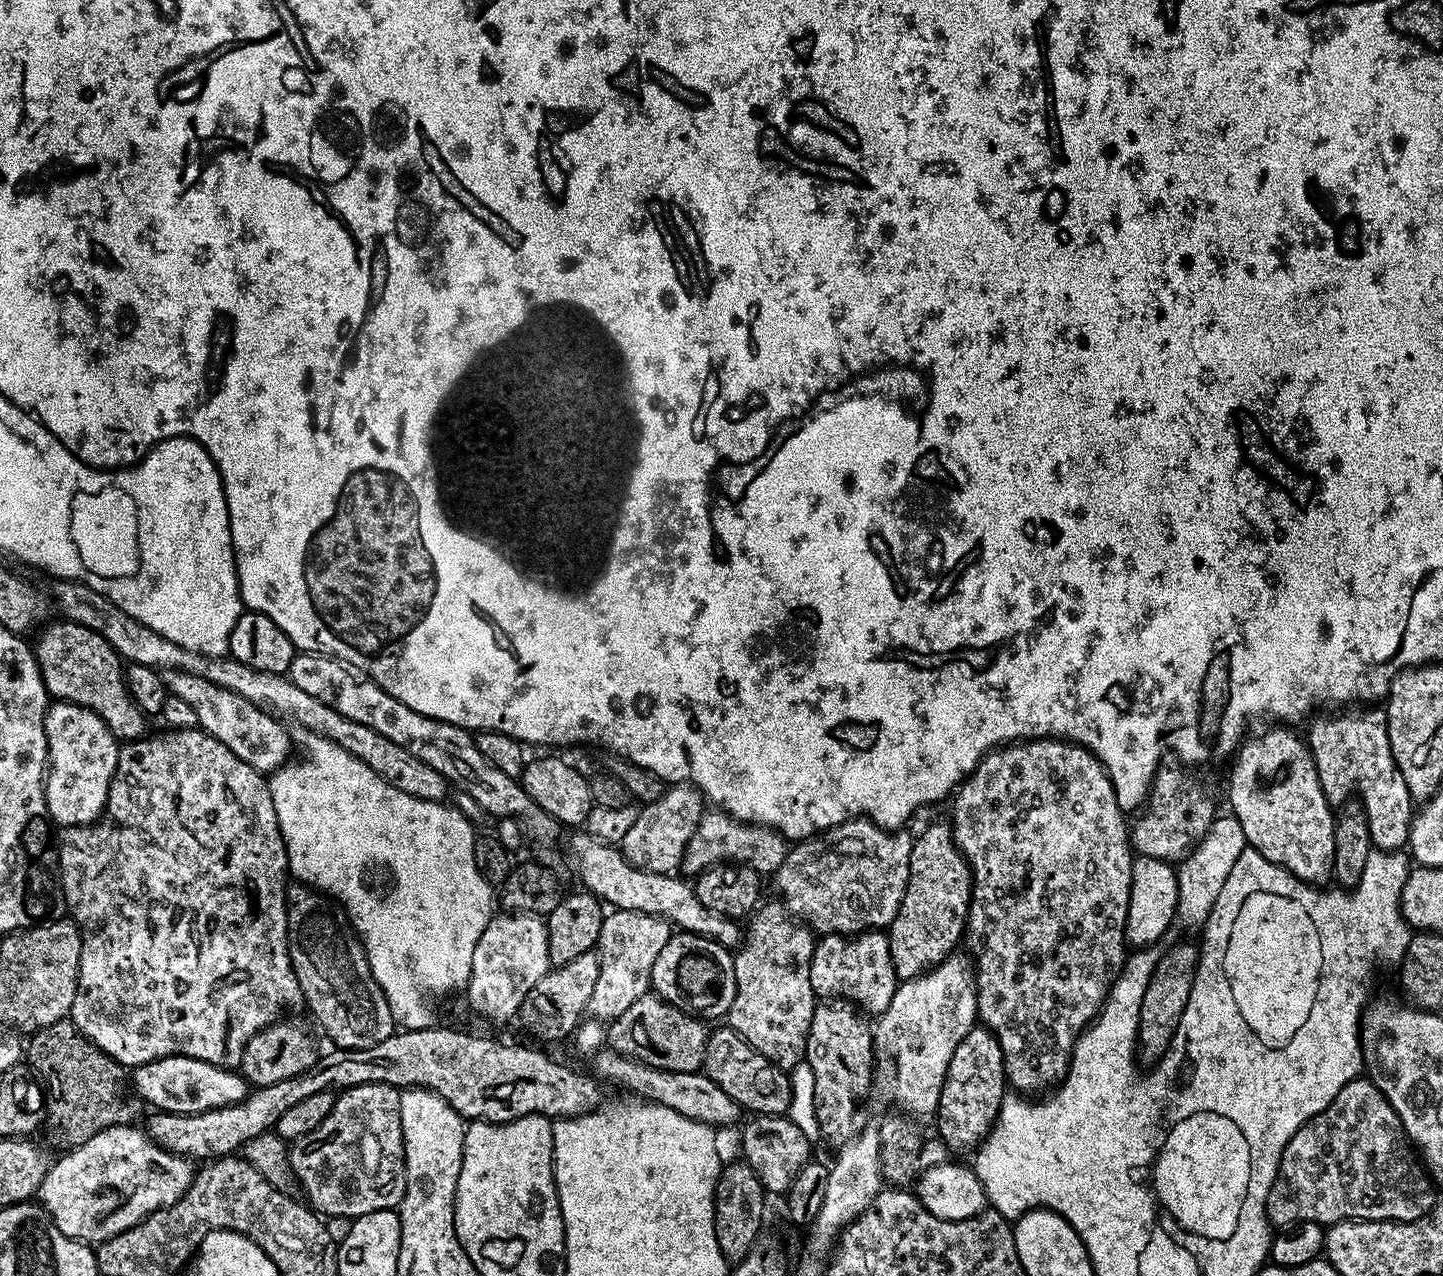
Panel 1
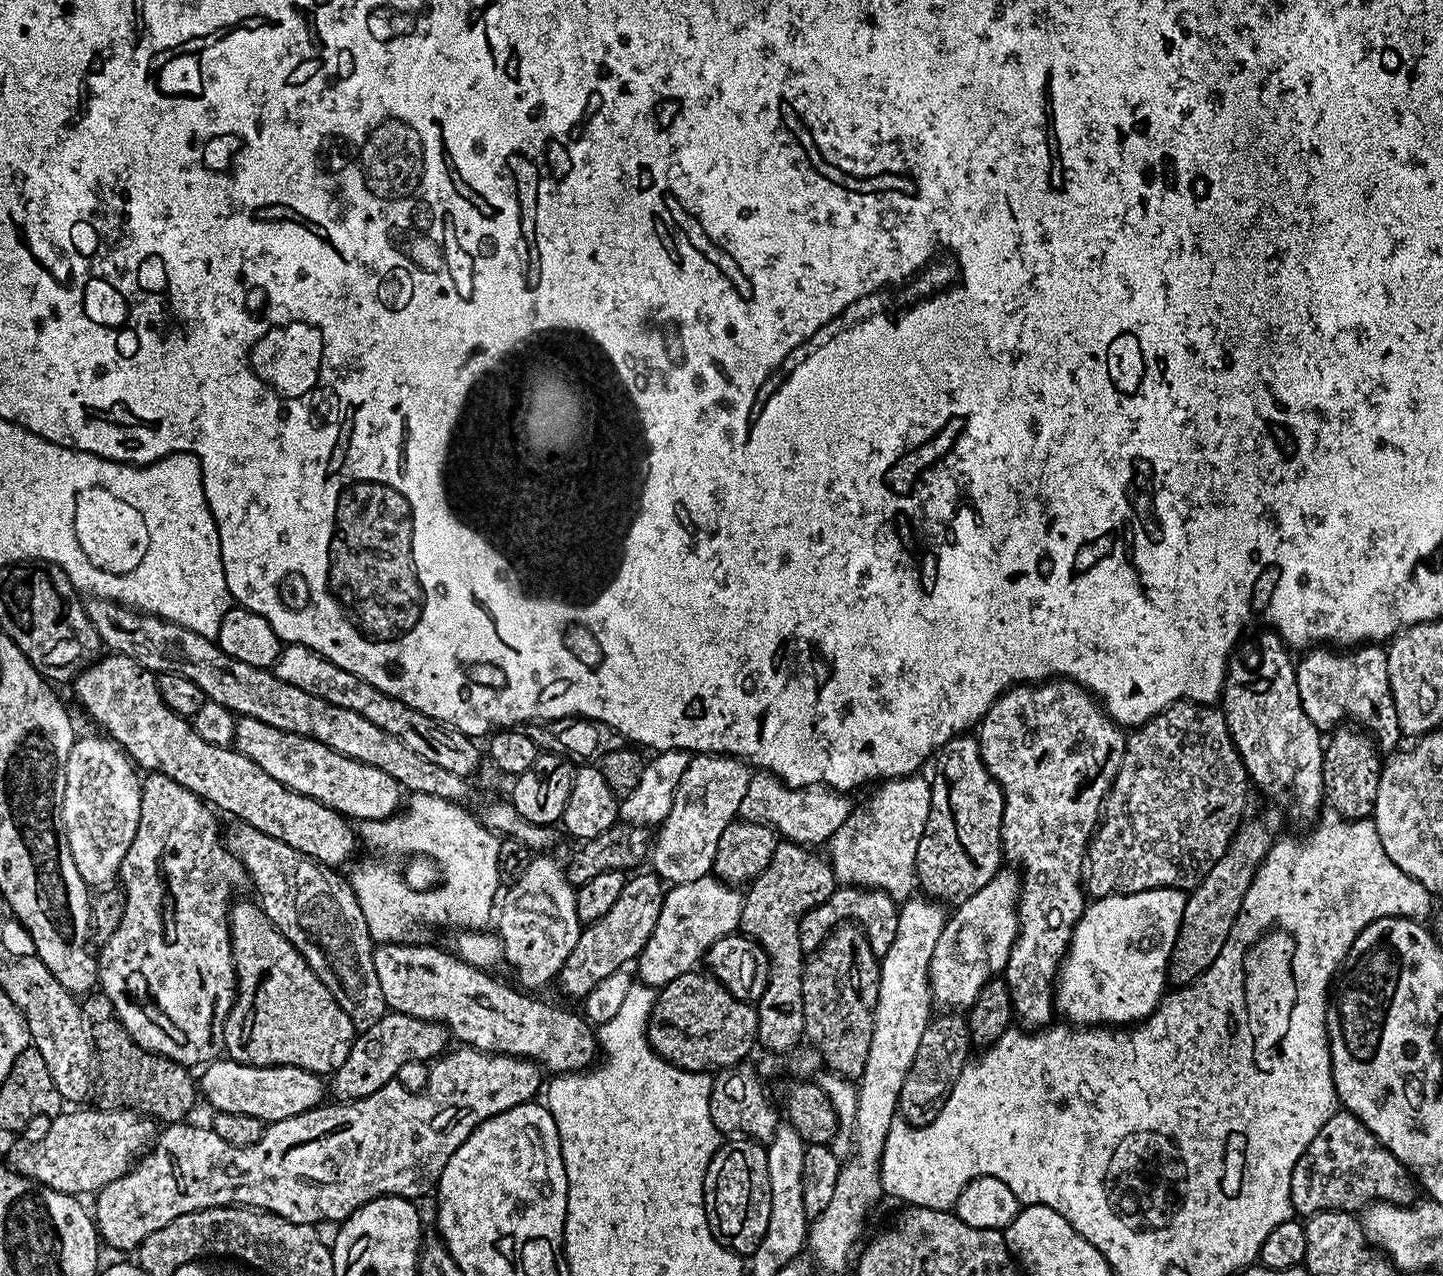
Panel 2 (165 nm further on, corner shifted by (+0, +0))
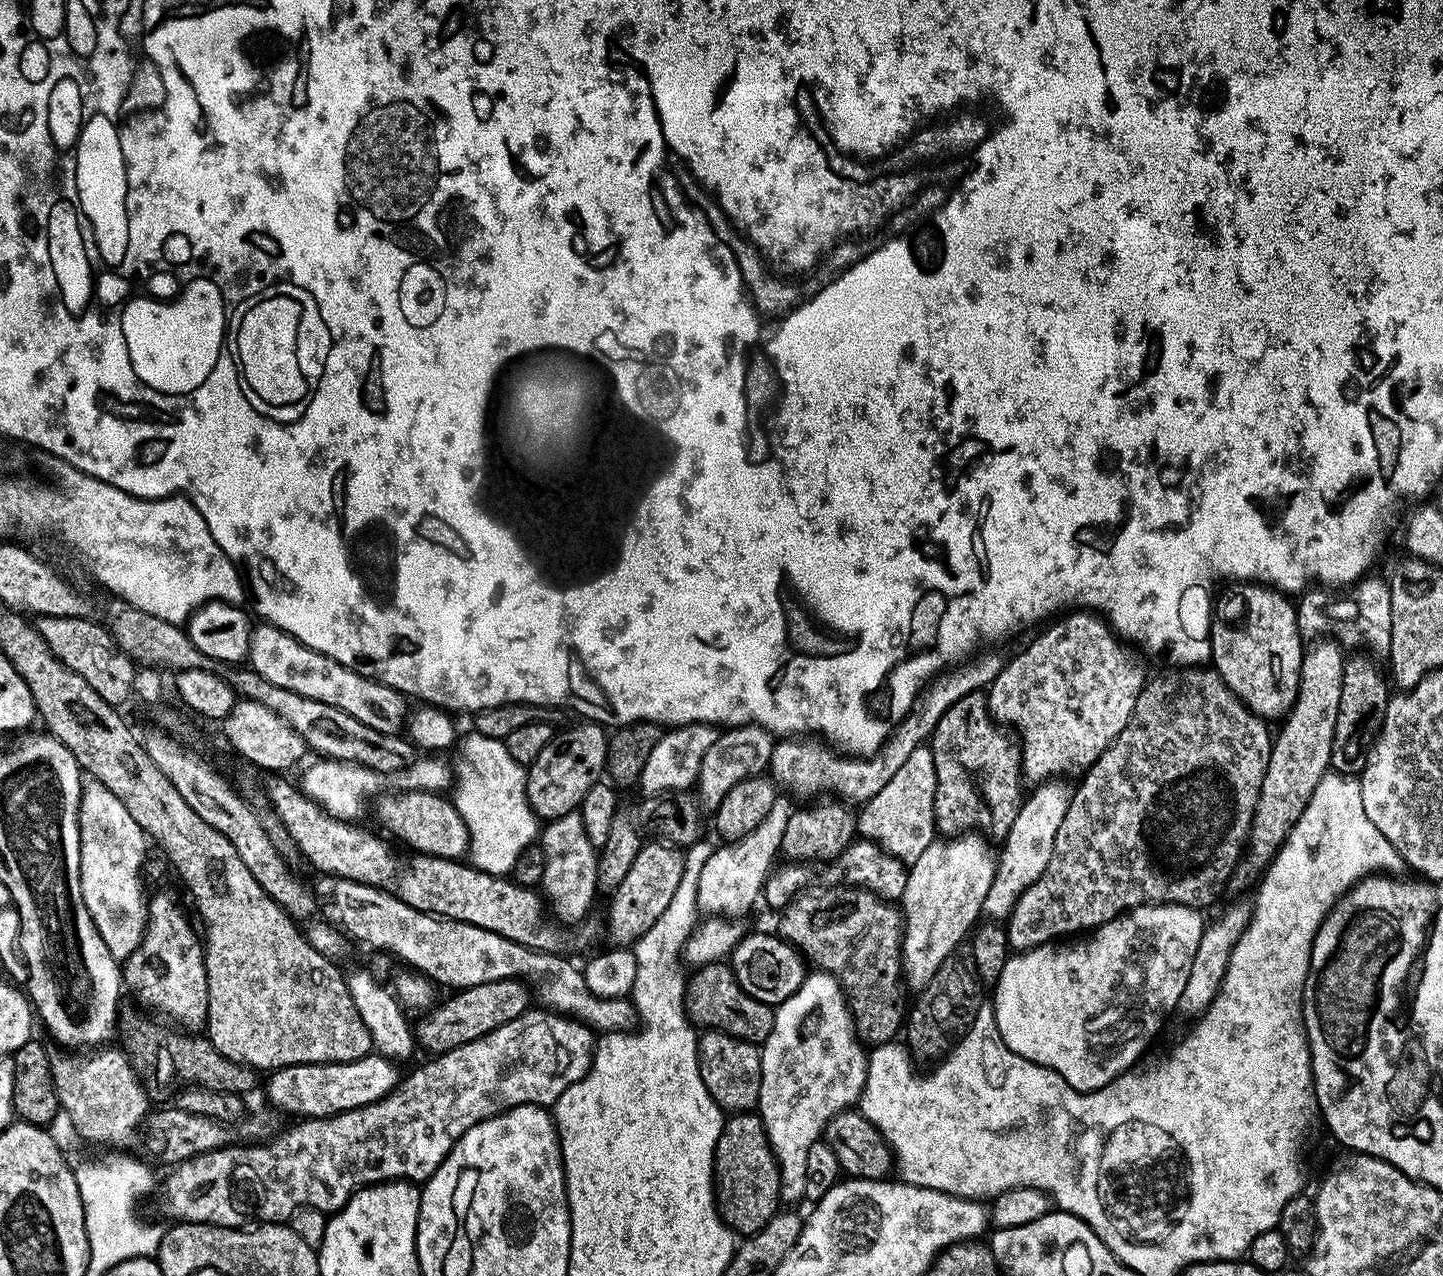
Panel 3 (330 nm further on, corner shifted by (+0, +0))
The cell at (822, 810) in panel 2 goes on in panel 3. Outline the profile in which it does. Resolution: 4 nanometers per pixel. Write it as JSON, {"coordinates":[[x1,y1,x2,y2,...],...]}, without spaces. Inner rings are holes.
{"coordinates":[[977,651,974,658,961,662,935,677,917,696,911,712,893,728,884,745,874,755,863,758,850,756,829,746,820,738,784,738,776,743,770,754,768,768,772,779,781,789,789,788,784,790,793,797,820,798,825,794,831,794,852,806,867,804,870,798,874,798,874,794,878,794,878,790,882,790,882,786,886,786,886,782,890,782,890,778,894,778,894,774,906,762,906,758,910,758,910,754,914,754,914,750,931,737,942,714,946,714,946,710,950,710,950,706,954,706,958,698,987,689,988,685,994,682,994,678,1002,674,1006,656,1000,652,984,651]]}

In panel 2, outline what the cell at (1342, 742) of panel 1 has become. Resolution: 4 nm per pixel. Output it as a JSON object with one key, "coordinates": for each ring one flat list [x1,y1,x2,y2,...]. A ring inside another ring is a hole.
{"coordinates":[[1376,642,1336,650,1340,652,1331,652,1328,648,1331,647,1313,646,1301,655,1304,656,1301,660,1295,661,1298,698,1302,698,1306,718,1316,728,1332,730,1343,721,1340,720,1343,716,1349,716,1352,719,1349,721,1370,733,1381,753,1391,753,1401,743,1402,733,1390,690,1387,651]]}

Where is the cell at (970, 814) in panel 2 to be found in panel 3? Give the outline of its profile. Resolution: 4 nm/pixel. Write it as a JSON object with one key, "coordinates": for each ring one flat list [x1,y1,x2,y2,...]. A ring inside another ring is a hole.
{"coordinates":[[977,690,958,698,958,702,942,714,931,734,930,747,936,771,934,818,937,833,951,838,979,830,993,841,1003,841,1010,826,1014,826,1022,803,1020,745,1017,737,997,724,990,714,987,695]]}

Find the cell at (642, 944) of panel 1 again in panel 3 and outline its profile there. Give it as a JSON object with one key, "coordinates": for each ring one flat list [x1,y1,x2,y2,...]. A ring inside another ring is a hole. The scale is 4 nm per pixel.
{"coordinates":[[777,795,766,818,762,818,762,822,758,822,758,826,754,826,754,830,750,830,746,838,713,847,710,858,706,858,706,866,702,866,702,874,698,874,696,907,701,913,708,912,704,914,709,917,740,918,743,912,751,910,752,903,762,896,764,881,770,869,777,863,782,834,786,834,786,822,790,822,790,814,794,810,791,802,793,803,787,795]]}

